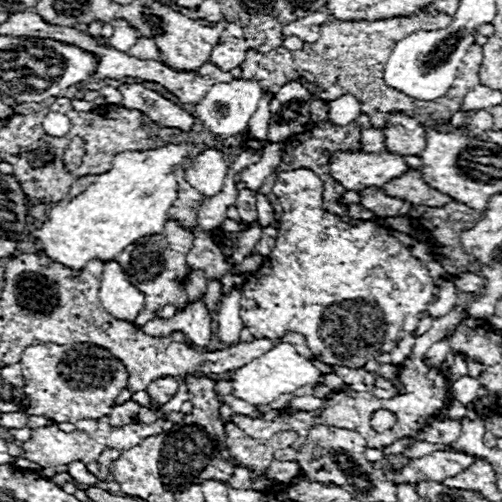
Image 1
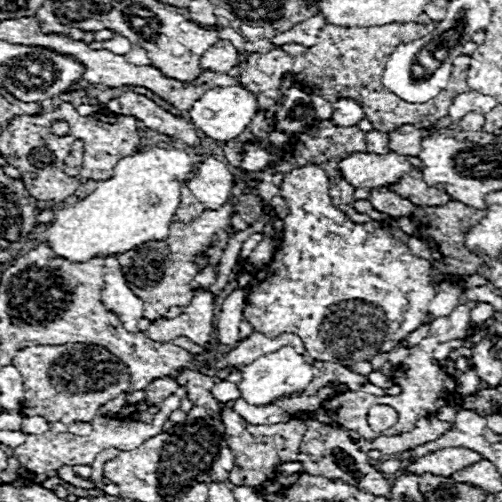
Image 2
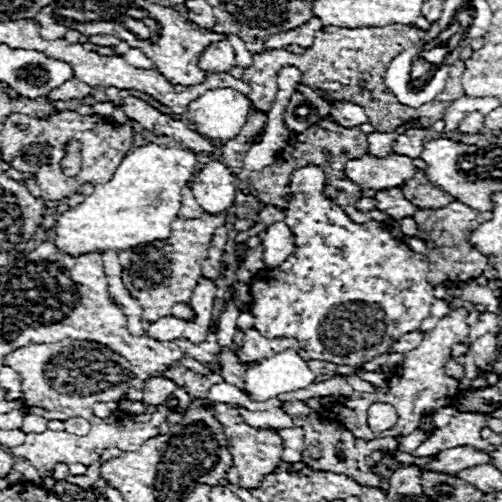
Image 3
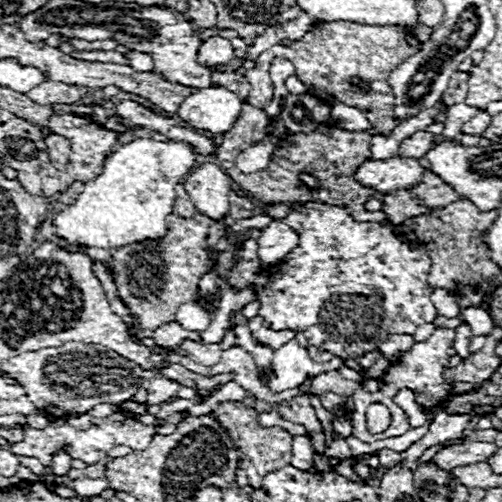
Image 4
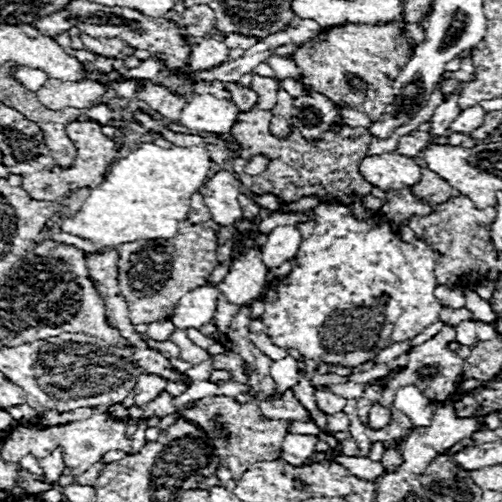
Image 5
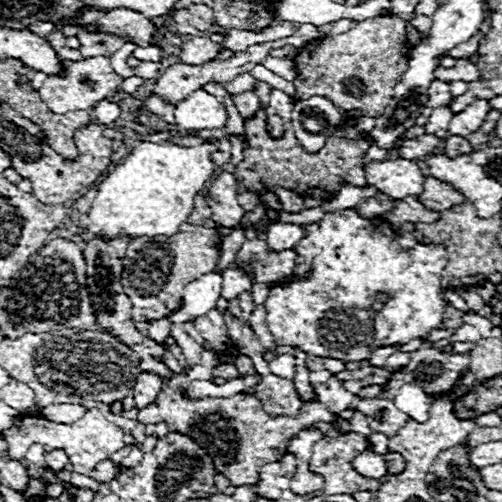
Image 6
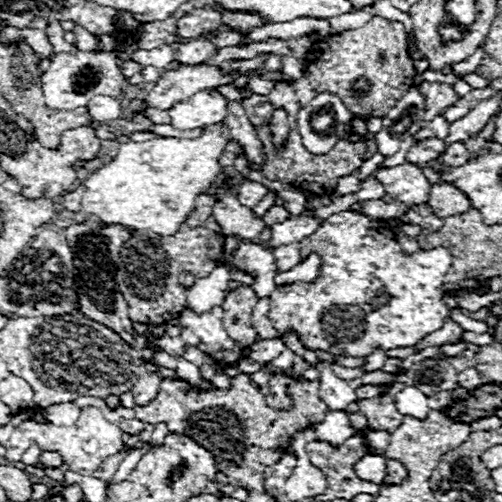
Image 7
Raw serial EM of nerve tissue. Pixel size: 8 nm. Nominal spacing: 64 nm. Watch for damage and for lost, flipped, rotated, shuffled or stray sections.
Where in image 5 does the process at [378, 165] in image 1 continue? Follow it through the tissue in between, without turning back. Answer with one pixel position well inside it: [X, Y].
[392, 171]

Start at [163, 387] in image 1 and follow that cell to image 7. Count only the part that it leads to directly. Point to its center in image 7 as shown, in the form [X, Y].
[148, 385]

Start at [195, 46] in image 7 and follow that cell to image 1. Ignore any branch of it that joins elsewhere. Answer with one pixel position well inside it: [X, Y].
[230, 54]

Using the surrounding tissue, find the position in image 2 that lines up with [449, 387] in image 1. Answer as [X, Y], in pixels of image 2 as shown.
[451, 384]

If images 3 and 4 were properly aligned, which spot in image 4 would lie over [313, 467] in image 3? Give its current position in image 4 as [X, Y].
[318, 474]

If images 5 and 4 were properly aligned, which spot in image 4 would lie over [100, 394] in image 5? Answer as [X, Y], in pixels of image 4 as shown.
[108, 394]

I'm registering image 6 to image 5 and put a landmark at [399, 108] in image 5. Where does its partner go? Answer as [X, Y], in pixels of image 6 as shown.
[399, 109]

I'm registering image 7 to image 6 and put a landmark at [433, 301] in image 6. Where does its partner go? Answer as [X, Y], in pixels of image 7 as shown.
[434, 305]

